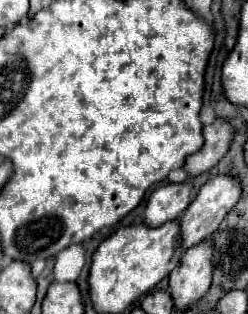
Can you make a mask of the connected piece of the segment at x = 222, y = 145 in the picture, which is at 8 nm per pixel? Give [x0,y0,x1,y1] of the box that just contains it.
[184,119,232,177]

